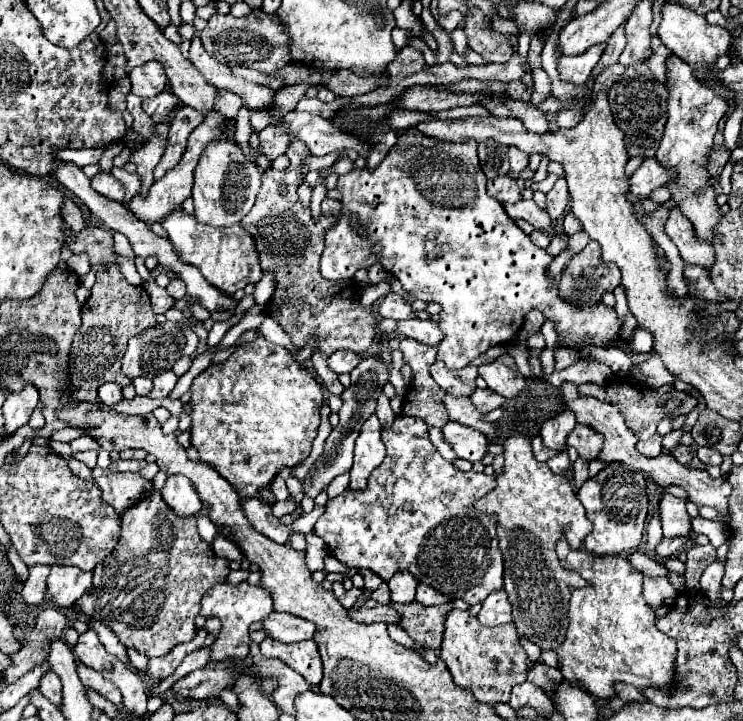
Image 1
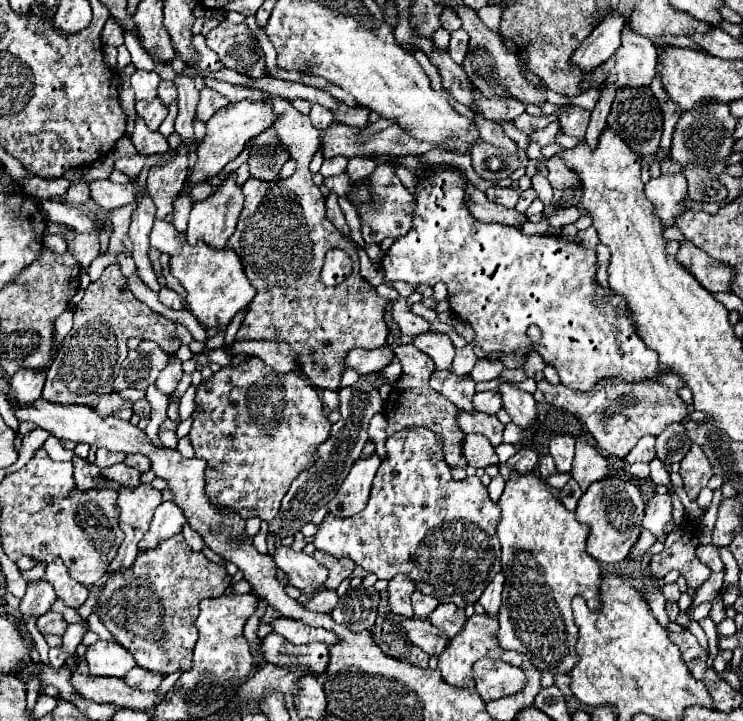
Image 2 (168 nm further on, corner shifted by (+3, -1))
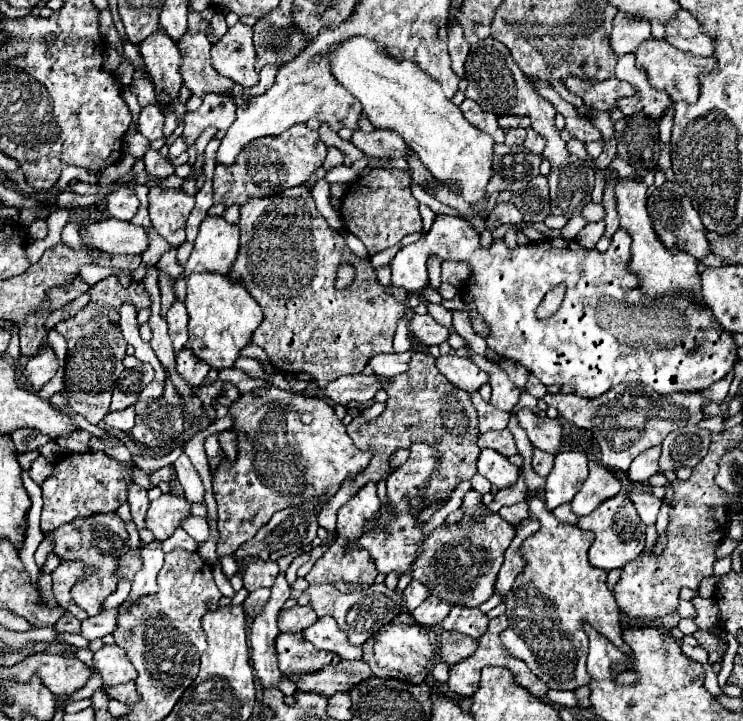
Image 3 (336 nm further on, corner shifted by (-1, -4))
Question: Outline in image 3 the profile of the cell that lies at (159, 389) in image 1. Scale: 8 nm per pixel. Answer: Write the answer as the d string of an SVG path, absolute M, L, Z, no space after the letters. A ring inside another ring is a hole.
M184 348L178 352L176 356L176 364L178 364L178 374L188 380L188 384L194 384L194 386L200 386L200 382L206 378L206 374L210 372L210 366L196 358L190 348Z

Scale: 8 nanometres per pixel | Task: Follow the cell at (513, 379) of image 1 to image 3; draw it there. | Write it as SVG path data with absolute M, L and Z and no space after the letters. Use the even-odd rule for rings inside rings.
M524 408L518 412L520 426L526 430L528 440L550 454L558 454L562 444L564 444L564 432L562 432L562 422L552 420L552 418L538 418L532 410Z

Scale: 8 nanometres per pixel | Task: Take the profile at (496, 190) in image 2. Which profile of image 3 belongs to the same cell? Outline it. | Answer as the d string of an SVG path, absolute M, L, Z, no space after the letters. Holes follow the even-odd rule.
M512 202L510 204L498 204L494 208L494 212L486 218L486 228L488 230L494 230L494 228L498 228L502 224L516 226L520 222L522 222L522 216L520 216L520 212L516 212L516 208L514 208Z

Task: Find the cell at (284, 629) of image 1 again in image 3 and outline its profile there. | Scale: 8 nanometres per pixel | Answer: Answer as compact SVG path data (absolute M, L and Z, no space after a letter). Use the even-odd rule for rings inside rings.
M330 616L318 618L318 622L310 628L306 628L304 638L312 642L318 650L328 650L338 654L344 660L362 660L362 646L354 646L348 642L346 632L342 632Z

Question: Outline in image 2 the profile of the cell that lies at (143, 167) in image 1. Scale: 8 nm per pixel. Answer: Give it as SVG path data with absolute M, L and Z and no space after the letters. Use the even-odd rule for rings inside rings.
M138 179L132 181L136 185L136 199L134 199L134 213L132 213L132 223L130 223L130 241L134 245L134 261L138 267L138 277L152 289L152 291L160 291L160 283L152 271L150 259L148 259L148 251L150 251L150 243L148 243L148 233L152 231L152 223L154 223L154 213L156 207L152 203L152 197L148 197L148 191L144 187L138 185Z

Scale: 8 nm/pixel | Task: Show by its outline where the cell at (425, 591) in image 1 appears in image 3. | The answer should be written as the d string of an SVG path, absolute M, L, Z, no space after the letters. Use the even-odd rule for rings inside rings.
M430 596L412 612L412 616L422 626L438 626L440 620L444 620L444 616L448 616L450 608L452 608L452 604L448 604L444 600L436 600L436 596Z

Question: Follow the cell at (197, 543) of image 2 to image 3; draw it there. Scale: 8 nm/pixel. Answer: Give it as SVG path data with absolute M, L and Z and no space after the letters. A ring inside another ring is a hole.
M178 528L168 540L164 540L162 542L162 552L164 554L168 554L168 552L172 552L172 550L176 550L176 548L184 548L184 550L196 550L198 548L198 544L194 542L194 538L190 538L182 528Z

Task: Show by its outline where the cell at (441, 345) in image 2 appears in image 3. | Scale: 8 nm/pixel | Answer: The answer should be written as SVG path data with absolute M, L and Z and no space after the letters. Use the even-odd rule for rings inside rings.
M454 354L450 356L440 356L436 360L438 370L458 388L466 392L478 392L484 384L490 382L490 374L482 372L472 360L458 358Z

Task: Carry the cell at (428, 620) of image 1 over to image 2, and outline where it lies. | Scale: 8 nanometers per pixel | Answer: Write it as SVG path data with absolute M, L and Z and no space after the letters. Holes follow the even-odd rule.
M446 603L446 605L438 605L436 611L432 613L432 617L428 617L428 621L434 627L442 629L446 633L446 637L452 639L462 629L462 625L466 621L466 615L464 615L464 609Z

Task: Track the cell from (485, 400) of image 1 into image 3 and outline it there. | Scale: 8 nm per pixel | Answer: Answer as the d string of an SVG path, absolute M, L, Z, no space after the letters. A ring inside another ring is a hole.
M466 347L466 350L470 359L490 374L490 386L492 386L492 400L490 400L490 404L500 408L500 410L504 410L504 412L510 412L516 406L516 402L518 402L518 398L522 394L522 388L518 388L506 376L506 372L498 364L486 360L484 356L478 356L470 347Z

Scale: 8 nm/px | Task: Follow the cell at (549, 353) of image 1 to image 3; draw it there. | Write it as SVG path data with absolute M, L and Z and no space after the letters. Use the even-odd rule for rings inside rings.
M620 384L610 388L600 398L580 398L576 394L546 394L544 402L548 406L558 408L560 416L572 422L578 428L586 428L594 434L596 442L602 450L602 464L626 472L636 456L652 446L660 446L662 440L684 426L698 424L704 418L704 406L710 404L710 398L704 394L658 394L652 388L634 388L628 384Z

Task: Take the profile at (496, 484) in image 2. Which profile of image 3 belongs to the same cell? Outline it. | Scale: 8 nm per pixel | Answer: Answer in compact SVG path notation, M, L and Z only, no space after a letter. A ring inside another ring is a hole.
M526 500L521 501L520 508L508 508L503 507L498 511L498 514L506 522L512 524L517 524L528 517L528 505Z

